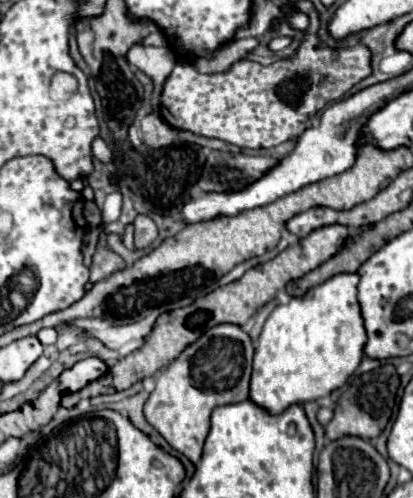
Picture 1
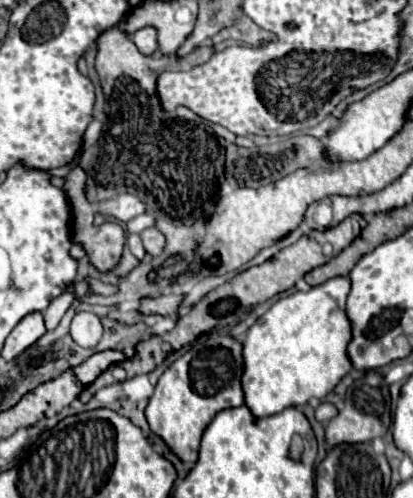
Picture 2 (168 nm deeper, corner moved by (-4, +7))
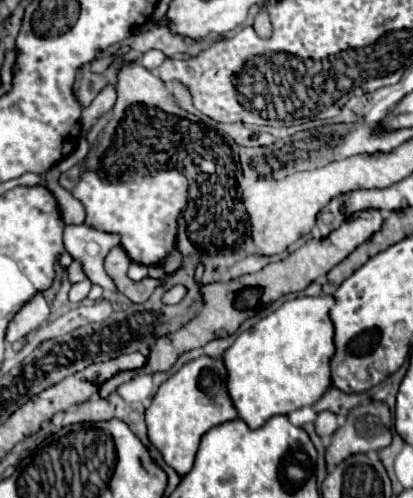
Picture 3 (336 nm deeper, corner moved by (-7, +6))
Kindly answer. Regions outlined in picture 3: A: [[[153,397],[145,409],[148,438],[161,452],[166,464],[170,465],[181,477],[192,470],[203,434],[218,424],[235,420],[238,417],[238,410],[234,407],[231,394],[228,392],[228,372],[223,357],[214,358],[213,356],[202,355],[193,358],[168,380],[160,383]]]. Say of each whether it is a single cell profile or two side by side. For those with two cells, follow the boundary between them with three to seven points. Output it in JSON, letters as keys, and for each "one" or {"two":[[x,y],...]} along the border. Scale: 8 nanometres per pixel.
{"A":"one"}

